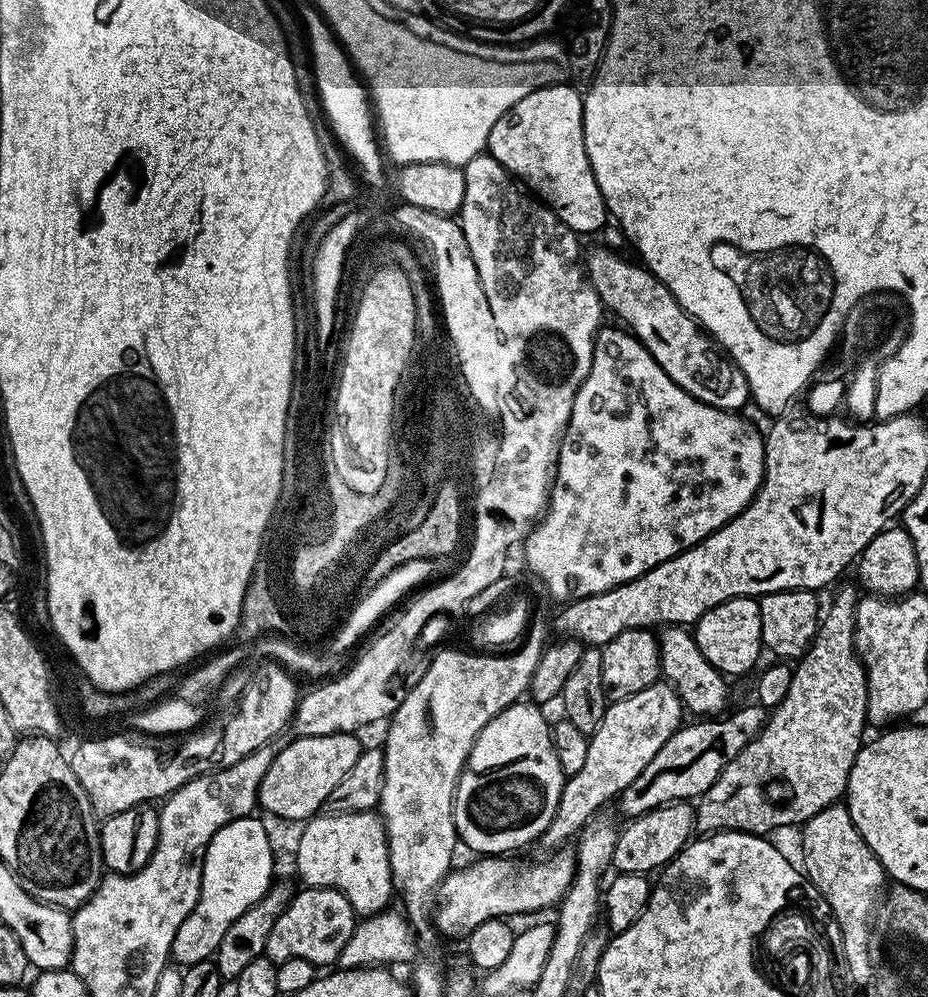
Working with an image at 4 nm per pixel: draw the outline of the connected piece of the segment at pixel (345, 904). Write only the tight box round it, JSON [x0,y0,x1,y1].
[264,887,356,966]

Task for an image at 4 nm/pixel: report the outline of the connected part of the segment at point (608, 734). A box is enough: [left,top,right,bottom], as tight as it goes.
[542,682,686,850]

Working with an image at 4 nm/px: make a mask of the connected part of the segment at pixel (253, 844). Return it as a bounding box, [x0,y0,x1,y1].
[170,815,272,965]

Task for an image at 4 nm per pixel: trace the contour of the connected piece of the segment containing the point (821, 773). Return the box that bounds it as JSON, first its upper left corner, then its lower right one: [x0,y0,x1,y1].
[695,584,868,834]

